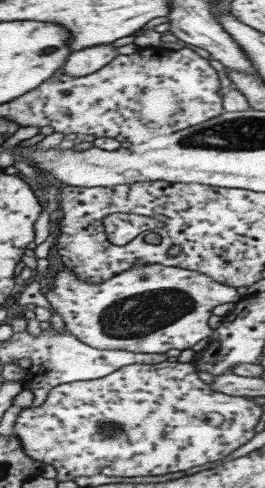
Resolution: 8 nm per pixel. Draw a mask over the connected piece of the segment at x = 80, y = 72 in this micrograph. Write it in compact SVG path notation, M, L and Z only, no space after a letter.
M111 43L92 45L89 49L73 51L67 57L67 61L61 67L61 71L69 77L83 77L101 69L117 54L117 50L113 48Z

